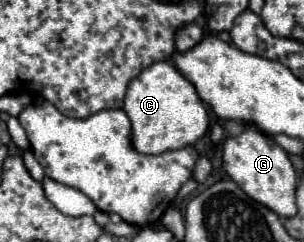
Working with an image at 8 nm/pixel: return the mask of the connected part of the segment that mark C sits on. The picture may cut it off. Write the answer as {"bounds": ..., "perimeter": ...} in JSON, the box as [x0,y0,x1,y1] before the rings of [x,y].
{"bounds":[123,61,209,155],"perimeter":[[[169,61],[153,63],[129,83],[123,111],[131,121],[131,145],[137,153],[145,155],[193,145],[209,129],[209,115],[195,87]]]}

